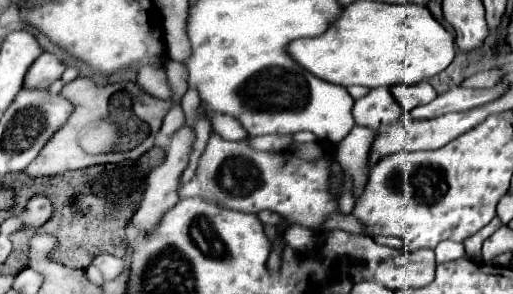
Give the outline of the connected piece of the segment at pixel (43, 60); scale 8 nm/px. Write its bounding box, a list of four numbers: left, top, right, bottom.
[23,53,65,89]

